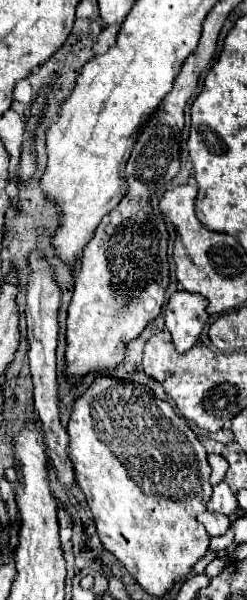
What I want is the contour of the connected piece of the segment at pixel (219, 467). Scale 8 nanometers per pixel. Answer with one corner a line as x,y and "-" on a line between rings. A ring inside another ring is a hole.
211,453
209,457
209,465
211,465
211,469
213,469
213,473
211,473
211,483
213,485
217,485
223,481
223,477
225,477
225,473
227,473
227,461
225,461
225,457
221,457
221,455
215,455
215,453

